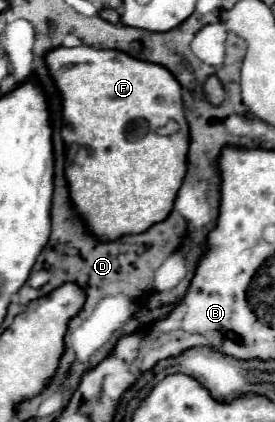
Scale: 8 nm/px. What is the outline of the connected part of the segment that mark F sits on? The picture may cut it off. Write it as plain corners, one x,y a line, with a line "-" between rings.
88,45
70,49
56,47
46,53
44,61
62,97
66,126
62,133
66,145
64,175
72,205
86,229
100,241
114,241
124,235
142,233
154,223
164,221
172,211
176,193
186,175
188,123
180,105
180,83
162,65
140,61
120,51
94,49

